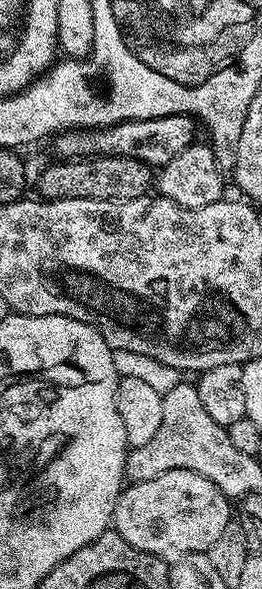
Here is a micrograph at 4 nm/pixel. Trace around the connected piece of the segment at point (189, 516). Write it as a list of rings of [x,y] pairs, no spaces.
[[[173,470],[156,476],[156,480],[130,482],[118,498],[112,528],[117,534],[124,536],[124,540],[128,540],[132,548],[140,548],[140,552],[148,552],[162,562],[173,564],[189,554],[209,552],[212,544],[220,540],[224,528],[232,521],[230,506],[232,506],[231,499],[226,498],[224,492],[220,492],[220,488],[212,484],[212,480],[191,470]]]

